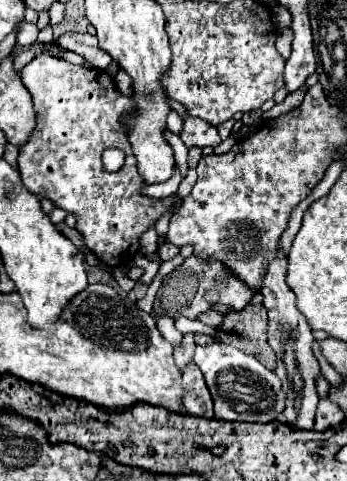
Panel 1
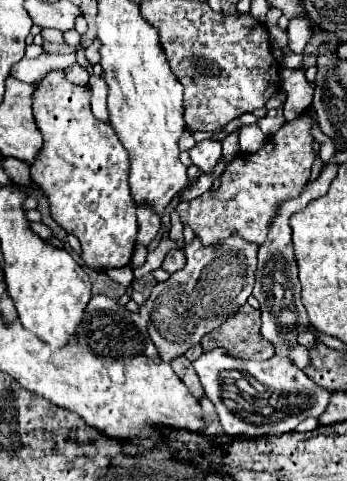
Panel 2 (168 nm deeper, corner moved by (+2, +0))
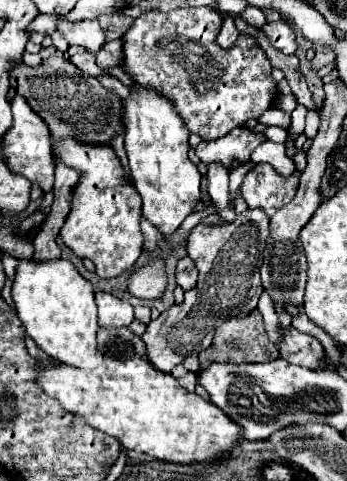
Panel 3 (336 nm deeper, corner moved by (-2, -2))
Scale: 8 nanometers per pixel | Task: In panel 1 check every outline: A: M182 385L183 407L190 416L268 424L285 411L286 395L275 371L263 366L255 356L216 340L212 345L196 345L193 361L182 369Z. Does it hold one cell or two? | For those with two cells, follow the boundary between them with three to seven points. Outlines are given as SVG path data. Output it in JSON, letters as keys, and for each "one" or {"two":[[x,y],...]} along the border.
{"A":{"two":[[193,360],[202,374],[204,384],[211,396],[214,416]]}}

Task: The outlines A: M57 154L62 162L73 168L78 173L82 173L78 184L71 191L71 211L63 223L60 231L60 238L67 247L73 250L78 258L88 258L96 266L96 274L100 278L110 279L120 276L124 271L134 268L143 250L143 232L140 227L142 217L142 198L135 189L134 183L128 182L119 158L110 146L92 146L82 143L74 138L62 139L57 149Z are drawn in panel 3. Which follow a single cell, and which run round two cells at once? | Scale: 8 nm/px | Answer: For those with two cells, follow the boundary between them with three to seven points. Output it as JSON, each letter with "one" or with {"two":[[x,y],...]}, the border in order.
{"A":"one"}

